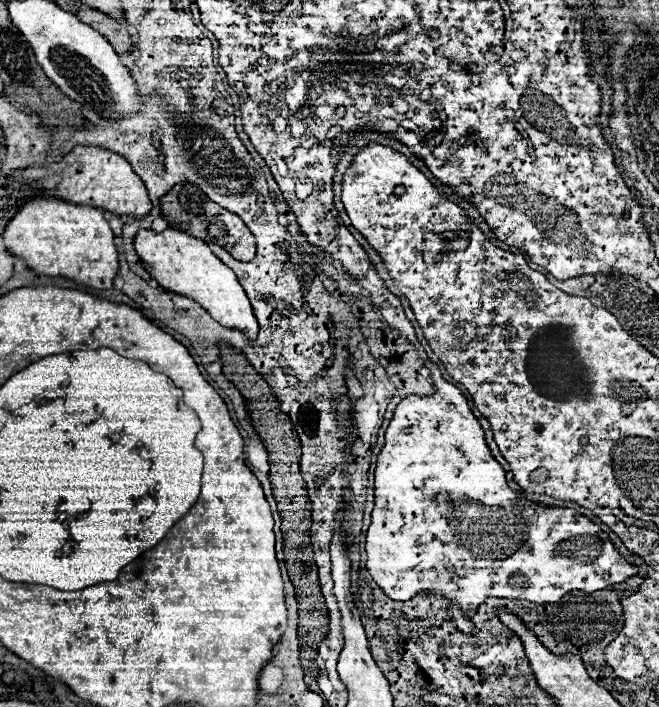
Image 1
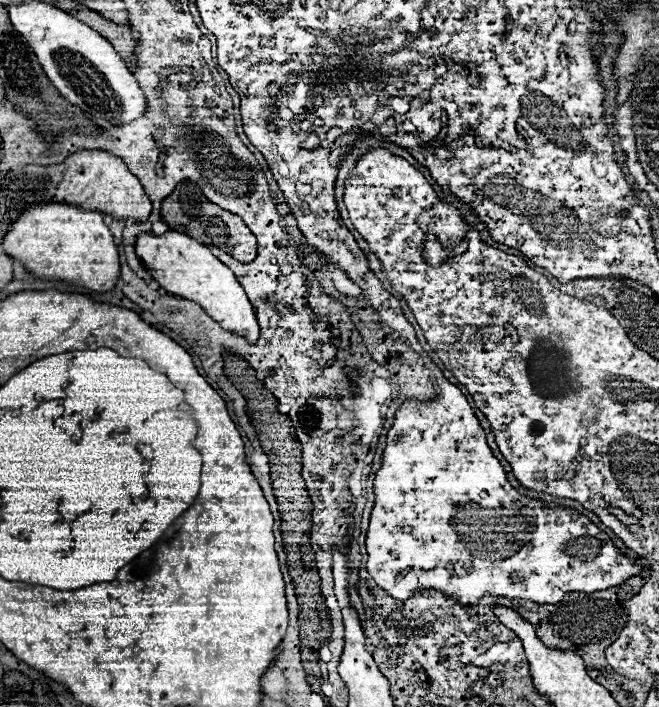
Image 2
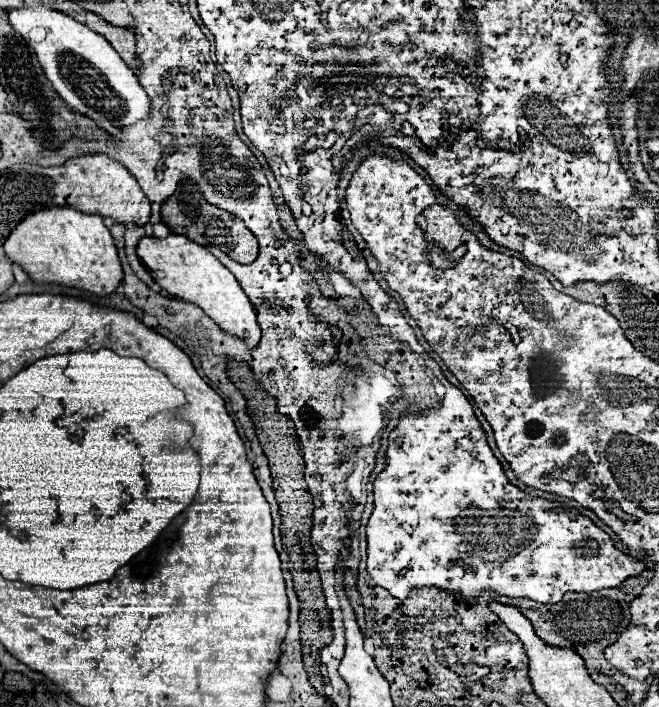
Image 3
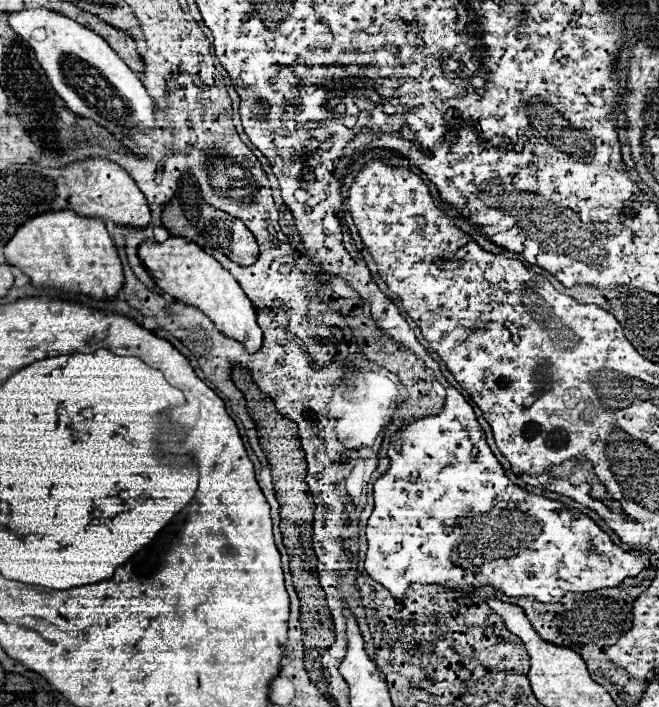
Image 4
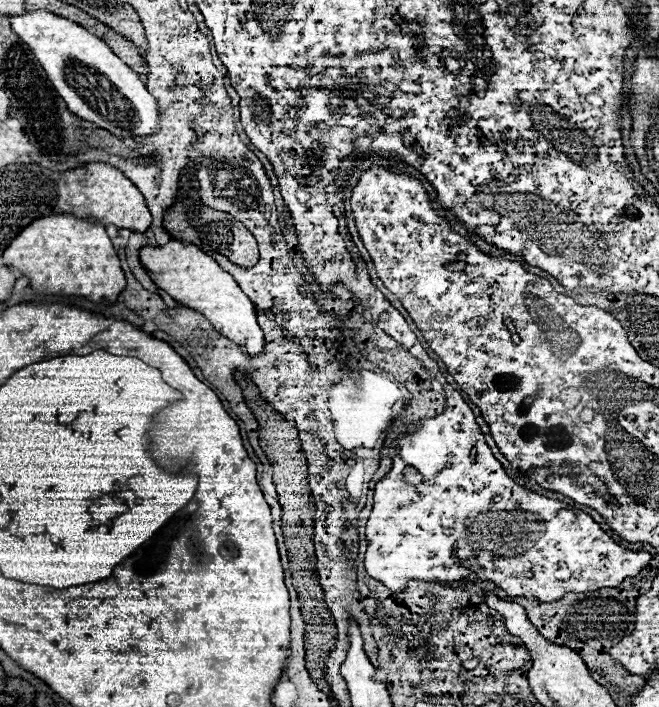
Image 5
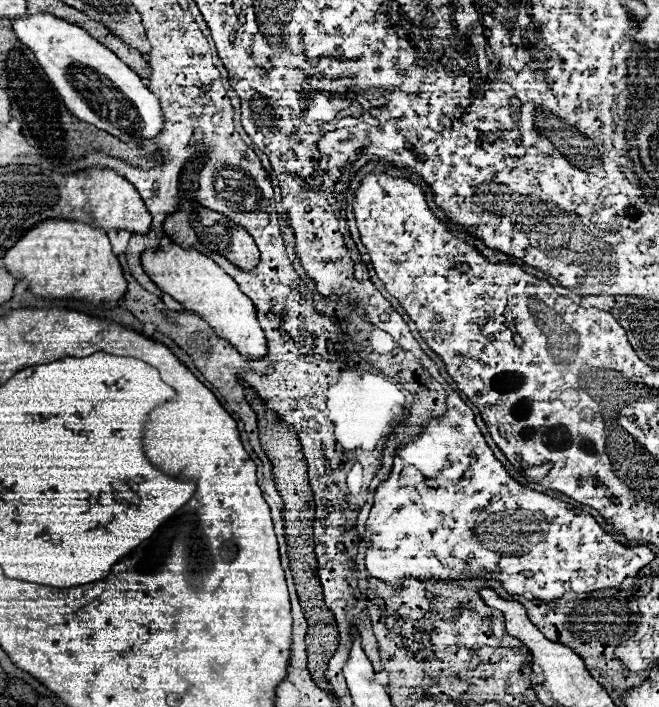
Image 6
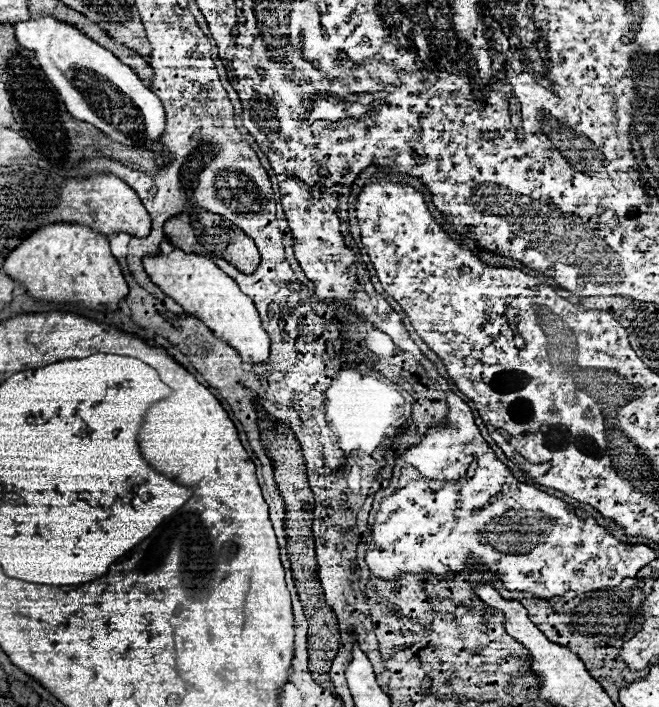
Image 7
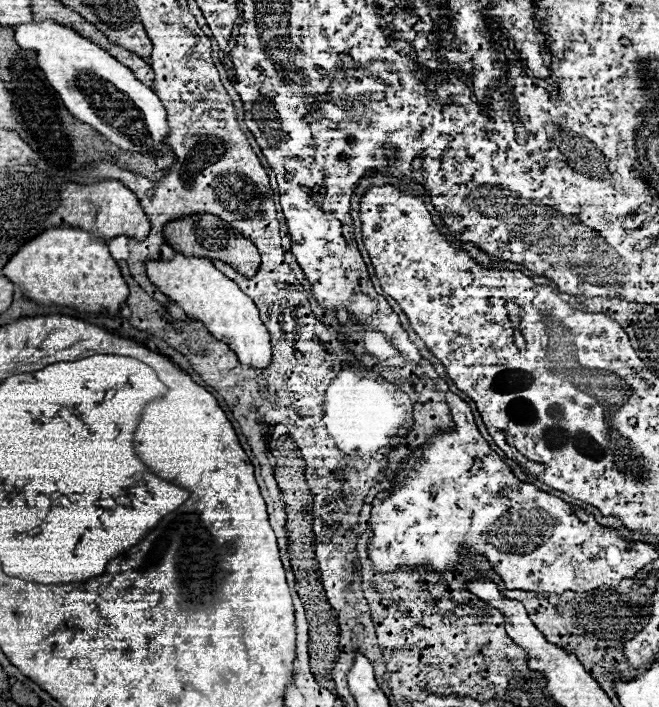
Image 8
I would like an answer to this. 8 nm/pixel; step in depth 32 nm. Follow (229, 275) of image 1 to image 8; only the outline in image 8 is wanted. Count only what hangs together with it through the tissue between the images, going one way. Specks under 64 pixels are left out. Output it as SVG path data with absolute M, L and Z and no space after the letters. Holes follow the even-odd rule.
M176 252L170 260L148 260L146 270L154 286L158 286L170 300L174 300L186 312L188 318L202 322L214 338L228 344L238 354L242 364L250 364L254 368L266 368L270 364L270 334L264 328L252 298L240 292L236 282L216 270L216 266L208 258L184 256Z

